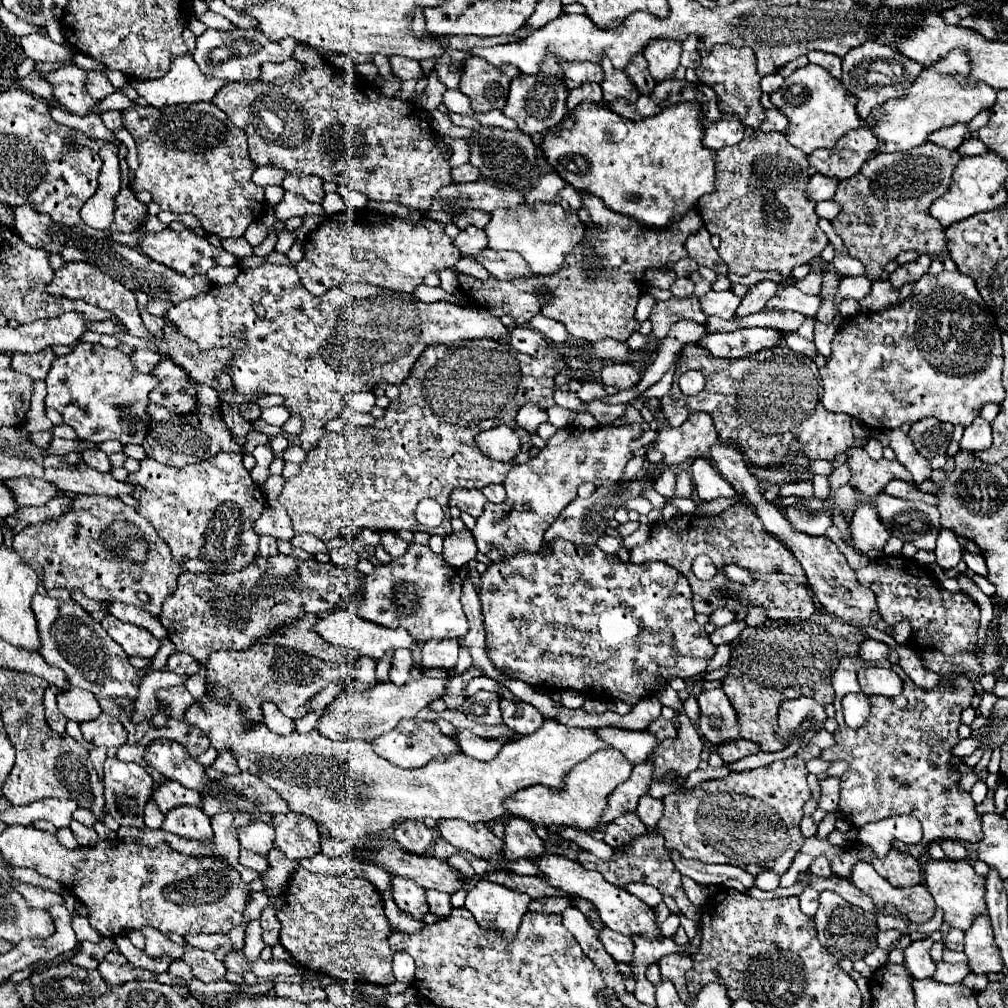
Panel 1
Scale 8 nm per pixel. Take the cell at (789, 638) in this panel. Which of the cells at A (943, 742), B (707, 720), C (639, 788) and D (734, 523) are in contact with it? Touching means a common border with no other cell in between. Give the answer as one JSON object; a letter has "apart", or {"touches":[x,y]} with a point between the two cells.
{"A":{"touches":[834,671]},"B":{"touches":[733,710]},"C":"apart","D":{"touches":[791,618]}}

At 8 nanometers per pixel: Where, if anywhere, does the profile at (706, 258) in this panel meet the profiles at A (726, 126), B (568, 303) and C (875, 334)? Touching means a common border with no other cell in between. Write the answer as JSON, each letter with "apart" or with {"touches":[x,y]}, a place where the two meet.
{"A":"apart","B":{"touches":[686,240]},"C":"apart"}

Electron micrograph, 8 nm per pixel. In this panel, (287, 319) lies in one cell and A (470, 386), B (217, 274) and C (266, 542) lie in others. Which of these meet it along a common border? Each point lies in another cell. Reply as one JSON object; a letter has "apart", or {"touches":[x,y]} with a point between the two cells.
{"A":{"touches":[450,343]},"B":{"touches":[229,283]},"C":"apart"}

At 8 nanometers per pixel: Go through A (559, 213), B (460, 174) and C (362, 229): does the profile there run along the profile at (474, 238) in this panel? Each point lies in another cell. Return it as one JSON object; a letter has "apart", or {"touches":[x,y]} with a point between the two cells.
{"A":{"touches":[486,237]},"B":"apart","C":{"touches":[457,248]}}

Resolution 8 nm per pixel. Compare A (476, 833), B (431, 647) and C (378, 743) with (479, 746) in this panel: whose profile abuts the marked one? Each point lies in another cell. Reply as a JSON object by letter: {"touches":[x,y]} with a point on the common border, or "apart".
{"A":"apart","B":"apart","C":{"touches":[457,744]}}

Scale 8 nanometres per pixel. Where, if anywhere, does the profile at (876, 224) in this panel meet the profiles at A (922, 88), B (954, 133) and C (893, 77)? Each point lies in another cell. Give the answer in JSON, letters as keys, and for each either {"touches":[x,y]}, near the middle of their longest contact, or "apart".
{"A":{"touches":[901,150]},"B":{"touches":[941,146]},"C":"apart"}

